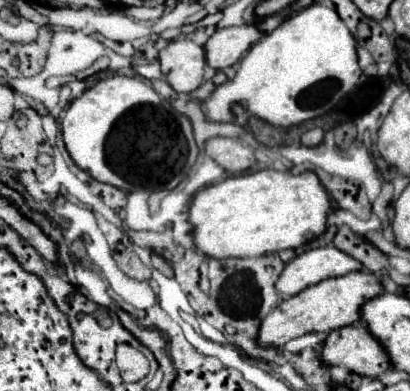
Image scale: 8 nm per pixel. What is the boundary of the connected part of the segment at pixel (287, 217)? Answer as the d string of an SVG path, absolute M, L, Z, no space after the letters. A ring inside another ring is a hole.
M258 170L258 172L248 172L248 174L240 174L240 176L232 176L226 178L222 182L204 186L202 190L198 190L194 194L194 200L190 204L188 210L188 222L192 224L192 236L194 236L194 246L204 252L210 258L246 258L246 256L262 256L262 254L272 254L278 250L286 250L286 248L298 248L310 240L314 240L316 236L324 234L326 230L326 216L332 210L330 206L330 198L326 198L326 190L322 190L322 184L318 182L318 176L314 172L304 172L304 174L290 174L290 172L276 172L276 170Z

